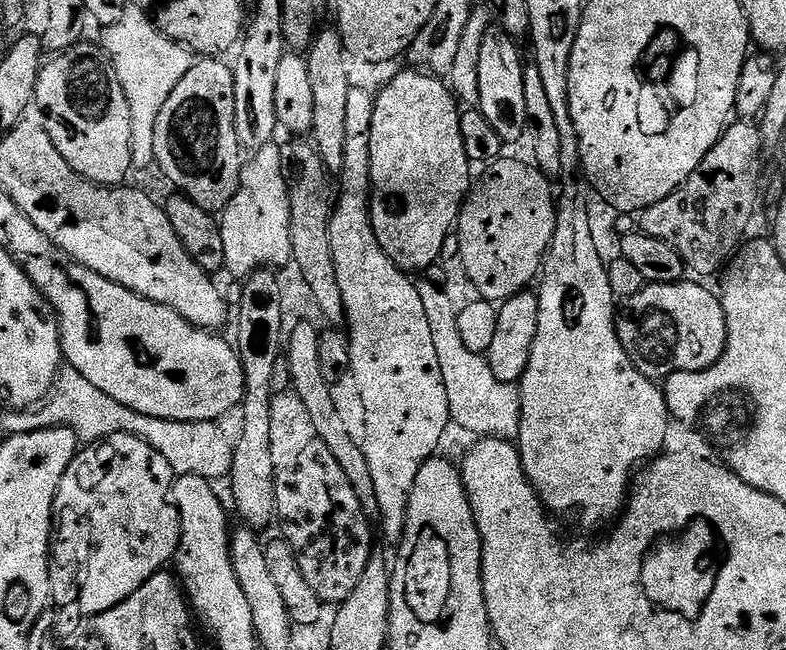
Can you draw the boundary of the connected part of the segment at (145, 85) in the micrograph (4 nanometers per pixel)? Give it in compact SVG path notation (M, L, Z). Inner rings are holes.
M139 6L125 8L118 22L107 25L103 32L102 51L126 94L126 102L130 102L133 169L148 167L151 169L156 158L154 126L158 122L158 114L162 114L162 106L166 106L166 98L174 94L174 86L178 86L178 82L182 82L184 75L192 69L193 53L177 40L171 40L164 35L153 24L152 17Z

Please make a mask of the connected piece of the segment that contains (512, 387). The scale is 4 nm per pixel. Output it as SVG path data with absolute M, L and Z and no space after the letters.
M420 280L416 285L418 294L422 294L422 310L426 310L426 322L430 322L430 334L434 338L434 350L438 353L438 366L442 366L442 379L446 386L449 399L449 414L451 423L468 432L473 432L476 438L495 438L497 440L515 441L520 435L520 390L515 383L500 382L490 370L487 359L478 353L471 353L458 334L458 326L454 319L454 307L448 301L448 296L436 284L428 280Z

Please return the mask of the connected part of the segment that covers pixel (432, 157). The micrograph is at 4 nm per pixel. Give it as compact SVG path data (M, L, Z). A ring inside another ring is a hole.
M400 72L374 96L370 122L372 229L382 250L403 272L417 274L437 263L442 246L453 235L468 193L474 184L473 165L466 154L460 125L461 105L443 79L424 72Z

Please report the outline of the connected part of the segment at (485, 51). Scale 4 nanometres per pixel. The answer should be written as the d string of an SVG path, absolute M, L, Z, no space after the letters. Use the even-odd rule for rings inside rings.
M489 26L482 34L482 46L478 53L478 111L494 126L494 134L502 142L523 141L526 136L526 99L523 86L525 59L520 58L520 48L509 32L498 26Z

